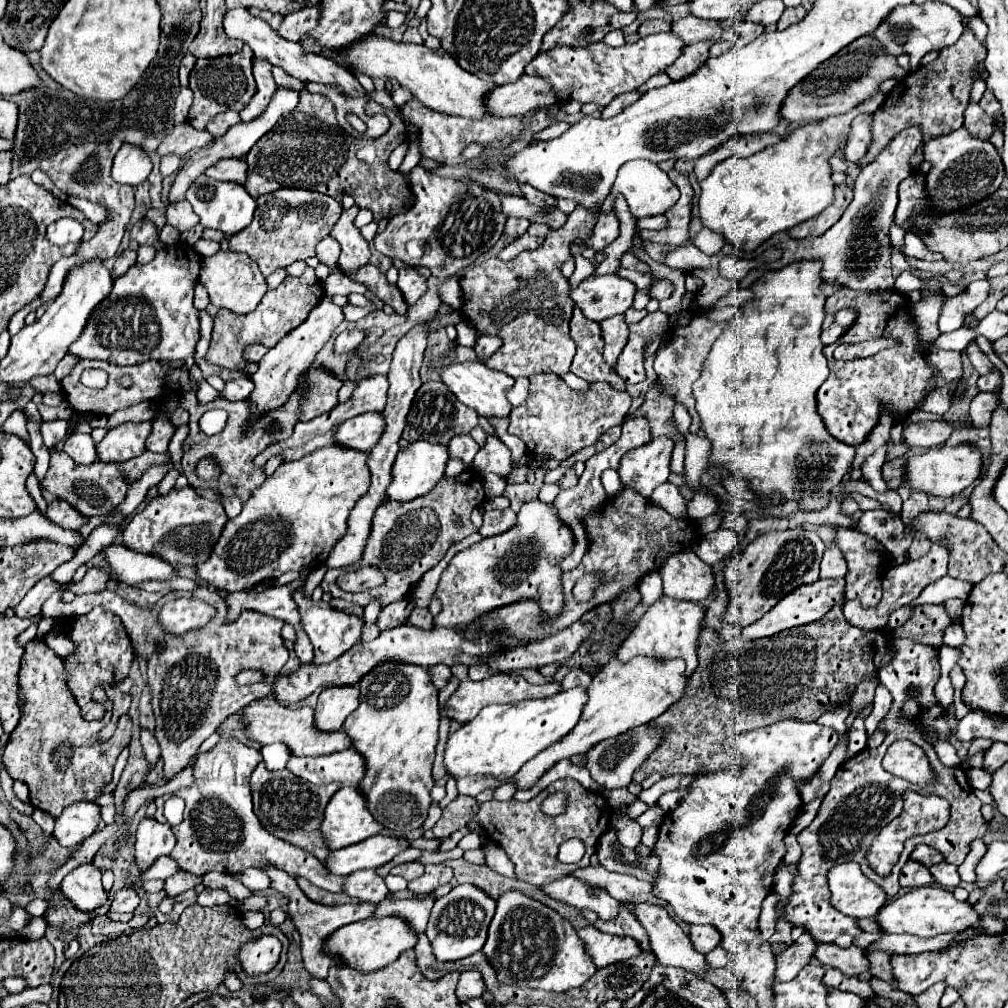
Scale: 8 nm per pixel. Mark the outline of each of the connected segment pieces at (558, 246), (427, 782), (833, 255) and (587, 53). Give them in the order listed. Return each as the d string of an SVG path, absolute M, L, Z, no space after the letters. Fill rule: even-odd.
M576 207L568 215L568 221L562 229L550 231L546 235L546 243L540 249L524 251L514 261L508 261L508 263L500 261L498 257L490 257L484 263L466 269L460 277L460 287L464 289L464 309L462 309L464 321L474 325L476 329L482 329L486 335L502 337L504 343L492 357L484 360L477 357L473 348L457 345L457 348L449 353L450 360L452 362L479 361L494 371L502 371L514 379L516 377L532 377L536 373L554 373L554 375L568 373L570 365L572 365L572 357L574 357L574 343L570 341L570 333L568 333L568 323L572 317L574 303L570 301L570 283L560 273L560 265L572 257L570 243L576 237L586 237L588 231L594 229L596 219L598 217L594 217L594 213L590 213L588 209ZM536 313L546 313L546 317L536 315ZM494 321L502 321L502 327L496 327Z
M380 665L378 669L370 671L362 681L360 687L360 707L344 721L342 731L350 737L352 749L356 749L366 761L366 773L358 783L358 791L366 797L366 809L372 817L384 825L384 829L392 833L410 833L428 817L428 809L432 805L430 789L434 787L432 779L432 763L438 743L438 689L430 685L430 677L426 677L426 667L418 665Z
M918 127L912 129L904 129L898 137L894 137L894 143L890 143L880 157L874 159L874 163L866 165L854 185L854 199L852 203L846 207L844 215L840 217L840 221L836 225L832 225L824 235L820 237L806 237L806 239L790 239L788 233L776 233L774 237L770 237L770 241L766 245L762 245L764 249L768 247L778 247L782 249L782 259L778 261L778 267L774 269L782 269L794 261L808 261L808 259L818 259L822 261L822 281L824 283L834 283L838 279L838 285L856 289L856 291L868 291L868 293L882 293L882 291L890 291L894 287L894 277L892 277L892 269L890 269L890 255L892 255L892 245L890 245L890 225L894 219L894 211L898 205L898 185L900 181L904 181L912 171L910 171L910 157L916 151L916 147L922 143L922 135L918 131Z
M670 31L670 33L654 33L650 37L642 37L634 45L622 45L622 47L616 47L616 49L608 47L604 41L600 41L598 45L588 45L586 49L550 49L546 53L536 55L534 61L530 61L526 65L526 73L528 75L540 75L546 81L550 81L552 89L558 93L558 97L560 97L562 103L576 99L580 103L596 103L600 107L606 107L614 97L638 89L652 75L664 73L666 67L670 67L680 57L680 53L682 53L684 47L686 47L686 43L678 35L674 35Z

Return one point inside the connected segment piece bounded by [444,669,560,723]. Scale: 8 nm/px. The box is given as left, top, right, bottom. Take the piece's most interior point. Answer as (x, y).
(464, 705)

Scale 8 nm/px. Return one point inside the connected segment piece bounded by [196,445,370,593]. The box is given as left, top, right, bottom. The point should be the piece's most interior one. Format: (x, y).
(290, 523)

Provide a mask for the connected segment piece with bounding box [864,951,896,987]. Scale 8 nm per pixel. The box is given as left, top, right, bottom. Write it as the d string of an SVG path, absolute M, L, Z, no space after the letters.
M864 951L864 955L866 955L868 963L870 963L870 973L872 973L874 977L882 979L882 981L888 981L892 987L896 987L894 981L892 981L892 973L890 973L890 953L888 953L888 951Z

